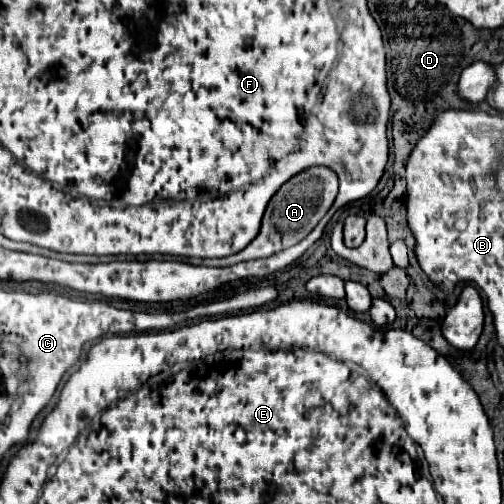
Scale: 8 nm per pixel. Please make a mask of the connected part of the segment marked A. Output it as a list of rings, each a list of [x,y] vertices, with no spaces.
[[[309,167],[309,169],[301,171],[299,175],[291,177],[269,201],[267,211],[263,215],[259,235],[243,251],[239,251],[231,257],[225,257],[225,259],[217,259],[217,267],[227,267],[227,265],[235,265],[241,261],[251,261],[251,259],[261,259],[261,257],[271,257],[287,247],[297,245],[325,217],[325,213],[333,205],[335,197],[337,197],[335,171],[331,171],[327,167]]]

